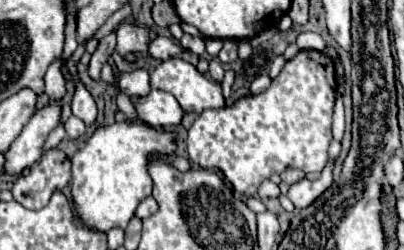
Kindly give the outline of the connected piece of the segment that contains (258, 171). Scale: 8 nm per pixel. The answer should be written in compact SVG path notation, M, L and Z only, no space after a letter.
M300 50L292 60L288 60L282 72L272 80L270 88L256 96L240 98L232 106L224 106L218 110L204 110L188 130L188 154L192 164L200 168L222 170L226 180L234 186L234 190L256 196L262 180L270 178L272 172L282 172L288 166L304 170L304 172L320 172L328 162L328 144L332 140L332 108L336 96L336 78L332 60L318 50Z

